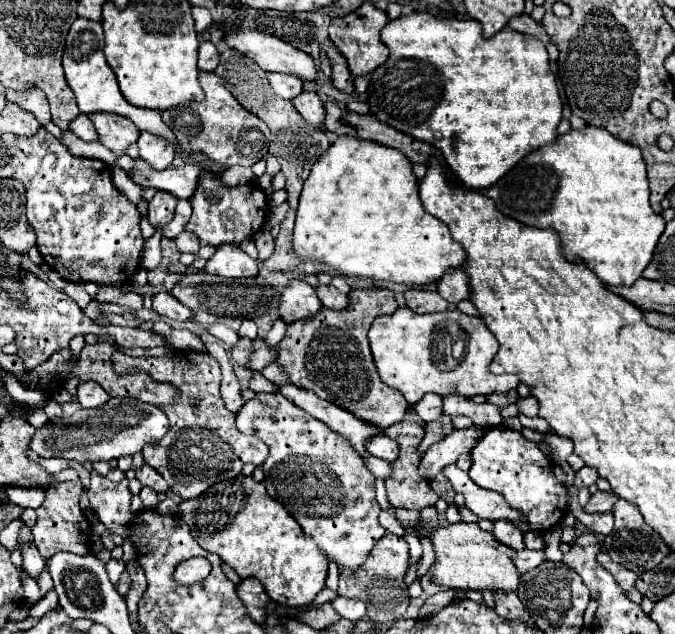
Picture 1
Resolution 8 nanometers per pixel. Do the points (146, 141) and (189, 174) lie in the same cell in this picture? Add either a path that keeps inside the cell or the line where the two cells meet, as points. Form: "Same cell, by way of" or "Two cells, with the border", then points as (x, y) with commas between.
Two cells, with the border (139, 157), (141, 157), (144, 160), (144, 163), (150, 164), (150, 167), (156, 168), (160, 171), (165, 170), (165, 168), (168, 168), (173, 164)

